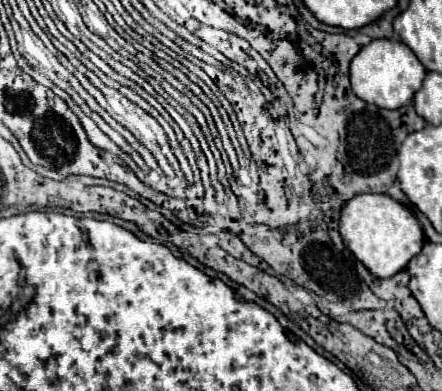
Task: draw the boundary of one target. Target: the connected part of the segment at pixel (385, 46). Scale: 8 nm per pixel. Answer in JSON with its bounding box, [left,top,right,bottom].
[350,39,426,109]

